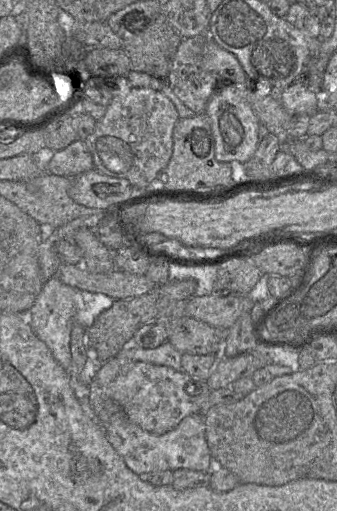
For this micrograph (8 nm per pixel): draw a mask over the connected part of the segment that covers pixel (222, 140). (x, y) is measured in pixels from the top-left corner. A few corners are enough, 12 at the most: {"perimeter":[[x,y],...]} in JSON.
{"perimeter":[[224,83],[205,110],[219,162],[245,164],[259,144],[249,89]]}

